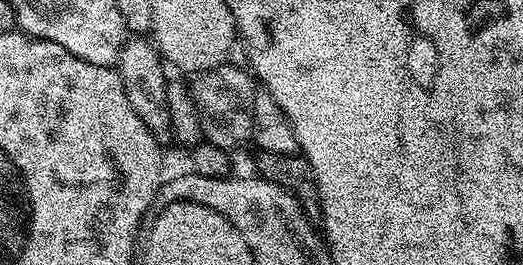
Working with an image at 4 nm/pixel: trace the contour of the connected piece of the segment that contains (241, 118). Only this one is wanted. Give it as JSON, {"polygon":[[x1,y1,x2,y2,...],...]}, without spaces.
{"polygon":[[226,63,208,69,192,82,193,101,197,104,197,117,201,120,201,135,215,147,236,151,253,136,254,78,248,68]]}

